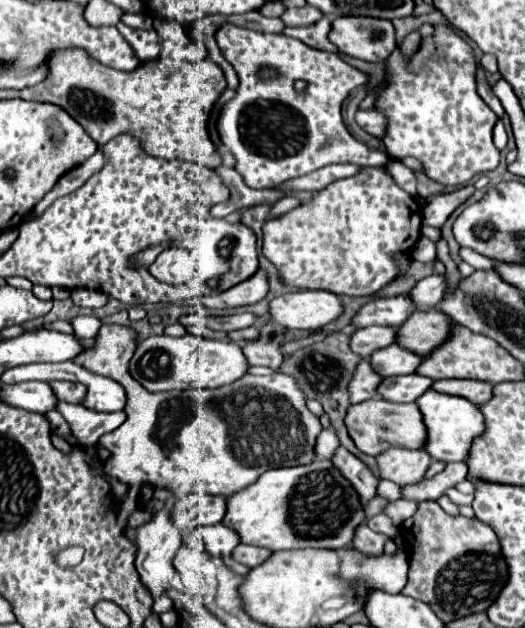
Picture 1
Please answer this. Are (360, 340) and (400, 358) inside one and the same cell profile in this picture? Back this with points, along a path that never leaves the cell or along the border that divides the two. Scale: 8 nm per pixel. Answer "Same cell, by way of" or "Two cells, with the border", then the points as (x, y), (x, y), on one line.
Two cells, with the border (369, 359), (374, 351), (388, 347), (388, 345), (396, 342)

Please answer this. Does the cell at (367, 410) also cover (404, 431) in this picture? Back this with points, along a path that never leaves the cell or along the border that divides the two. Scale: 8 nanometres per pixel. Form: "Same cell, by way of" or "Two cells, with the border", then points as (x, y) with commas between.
Same cell, by way of (386, 421)

